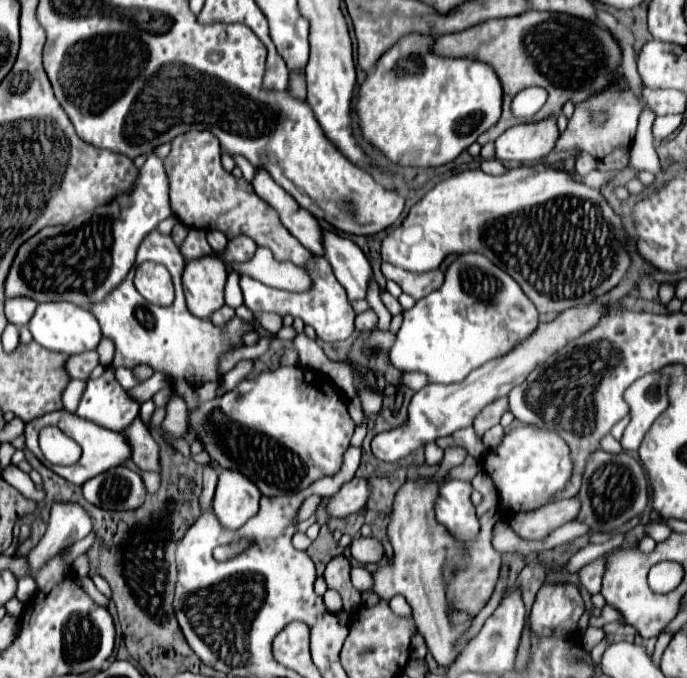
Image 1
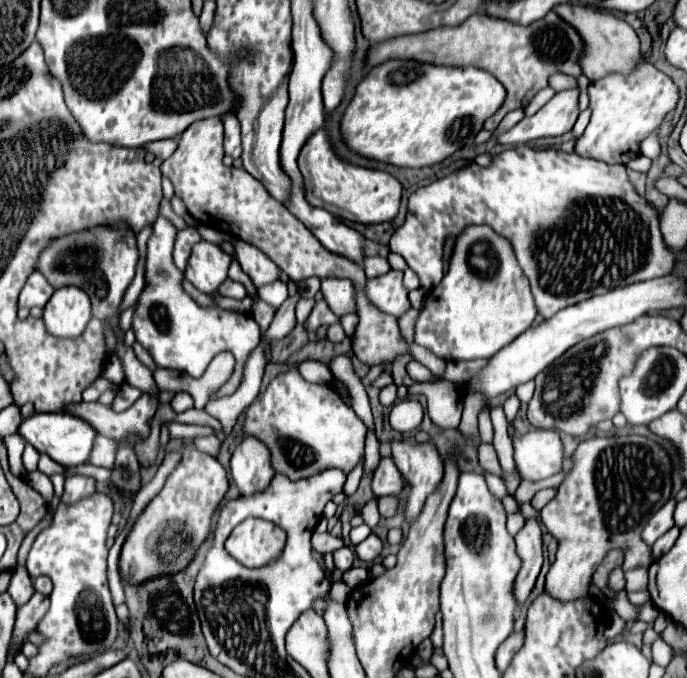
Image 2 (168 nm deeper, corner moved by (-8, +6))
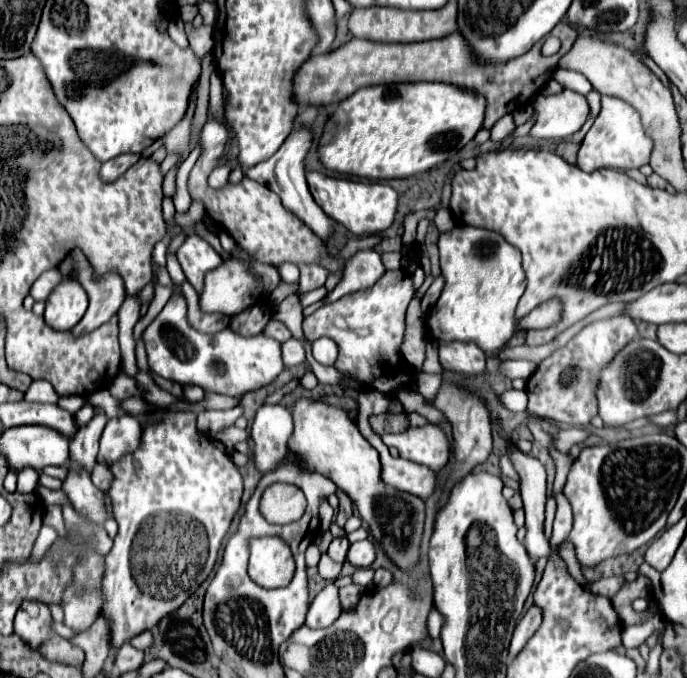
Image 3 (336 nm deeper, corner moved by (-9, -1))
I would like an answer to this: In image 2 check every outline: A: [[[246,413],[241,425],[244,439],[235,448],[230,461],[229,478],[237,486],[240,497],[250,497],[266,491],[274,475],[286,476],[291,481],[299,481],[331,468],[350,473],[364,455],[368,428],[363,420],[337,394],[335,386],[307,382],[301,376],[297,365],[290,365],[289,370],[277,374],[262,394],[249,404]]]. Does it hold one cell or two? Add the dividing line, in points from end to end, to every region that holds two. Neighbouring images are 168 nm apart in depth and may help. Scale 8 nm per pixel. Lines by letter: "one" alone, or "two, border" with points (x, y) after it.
A: two, border (244, 437), (251, 435), (263, 445), (269, 453), (270, 466), (275, 474)

